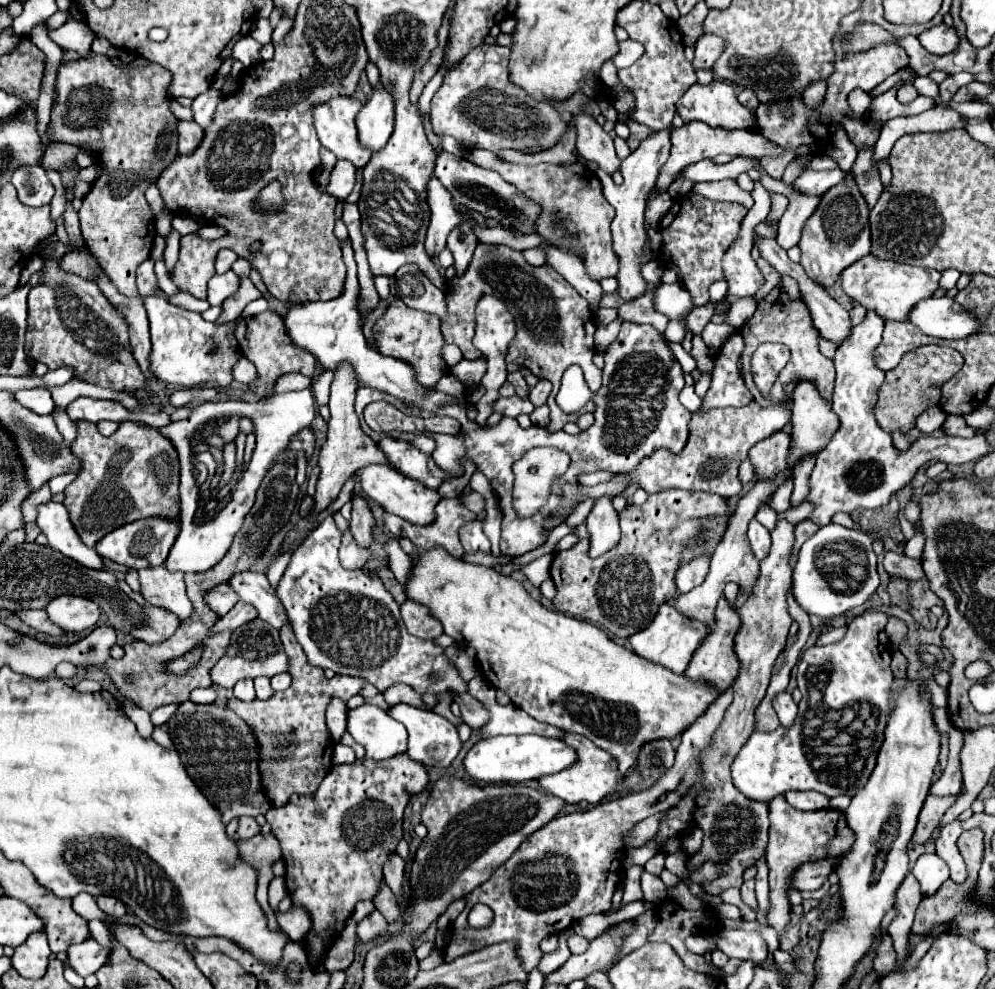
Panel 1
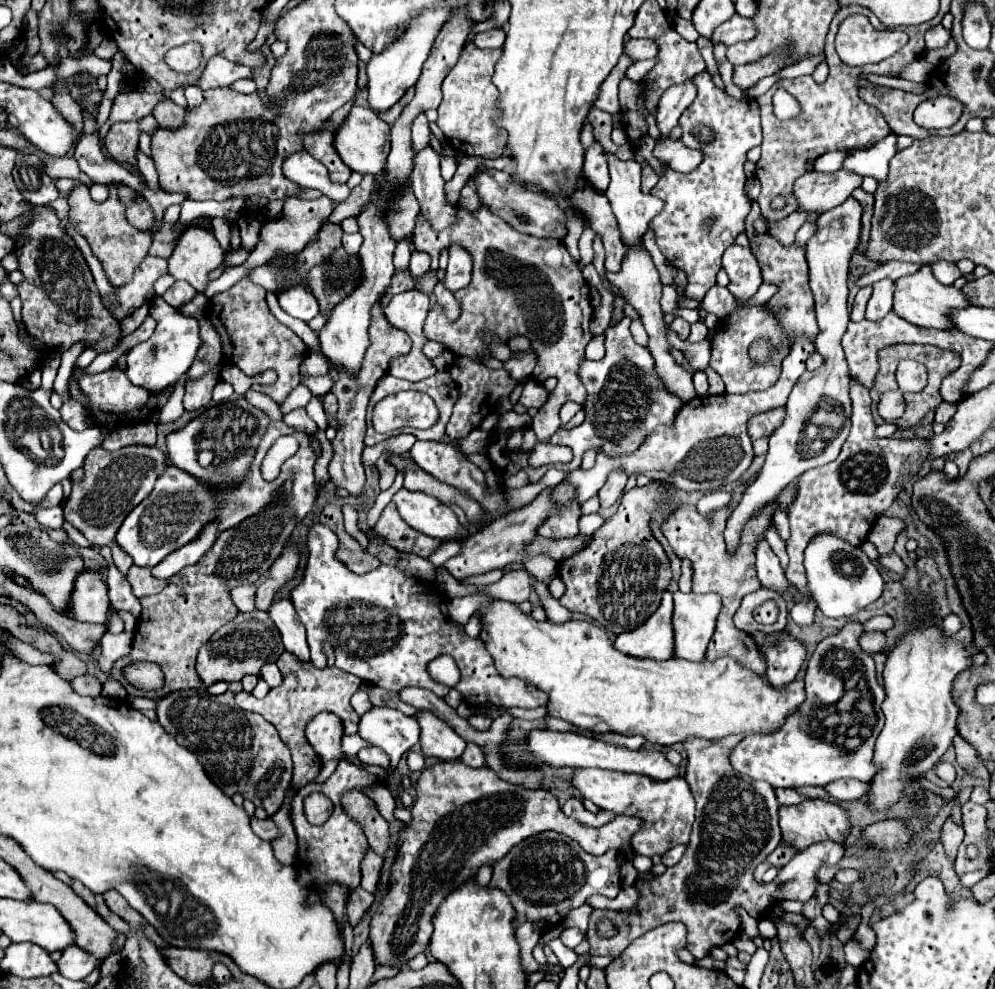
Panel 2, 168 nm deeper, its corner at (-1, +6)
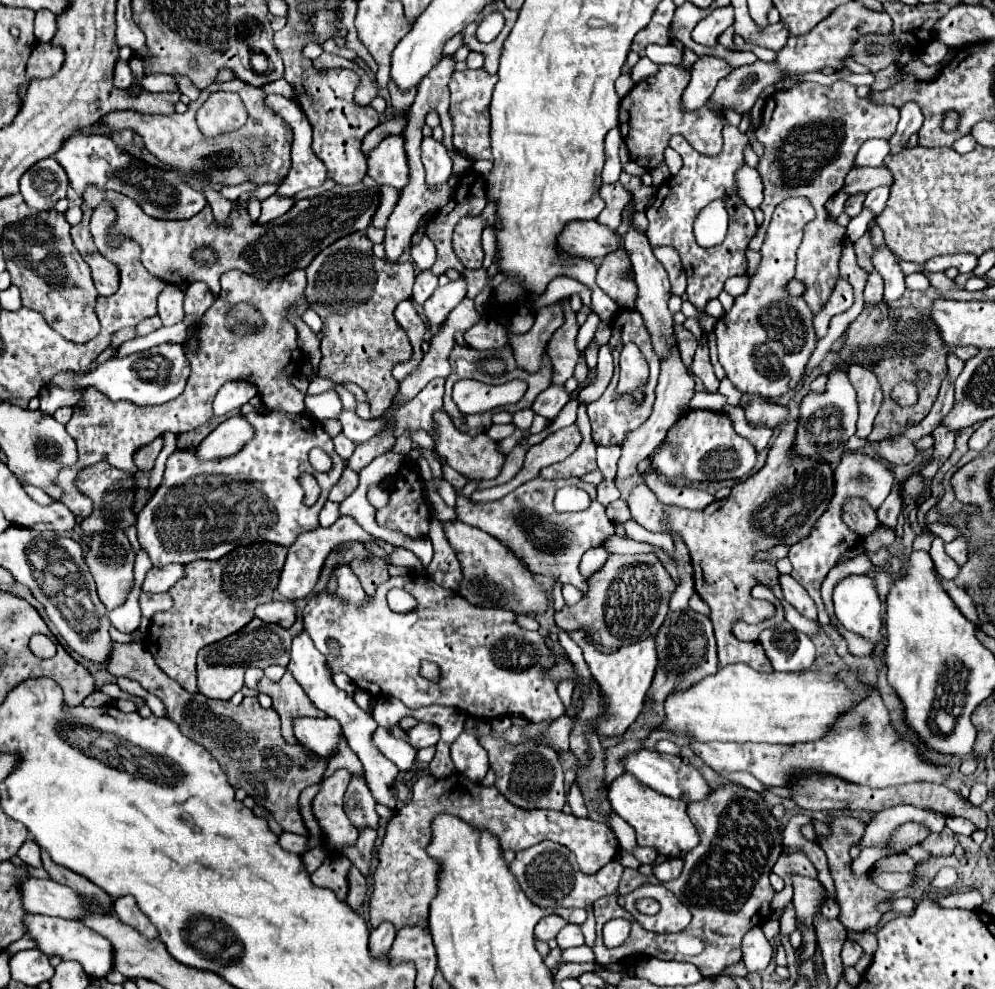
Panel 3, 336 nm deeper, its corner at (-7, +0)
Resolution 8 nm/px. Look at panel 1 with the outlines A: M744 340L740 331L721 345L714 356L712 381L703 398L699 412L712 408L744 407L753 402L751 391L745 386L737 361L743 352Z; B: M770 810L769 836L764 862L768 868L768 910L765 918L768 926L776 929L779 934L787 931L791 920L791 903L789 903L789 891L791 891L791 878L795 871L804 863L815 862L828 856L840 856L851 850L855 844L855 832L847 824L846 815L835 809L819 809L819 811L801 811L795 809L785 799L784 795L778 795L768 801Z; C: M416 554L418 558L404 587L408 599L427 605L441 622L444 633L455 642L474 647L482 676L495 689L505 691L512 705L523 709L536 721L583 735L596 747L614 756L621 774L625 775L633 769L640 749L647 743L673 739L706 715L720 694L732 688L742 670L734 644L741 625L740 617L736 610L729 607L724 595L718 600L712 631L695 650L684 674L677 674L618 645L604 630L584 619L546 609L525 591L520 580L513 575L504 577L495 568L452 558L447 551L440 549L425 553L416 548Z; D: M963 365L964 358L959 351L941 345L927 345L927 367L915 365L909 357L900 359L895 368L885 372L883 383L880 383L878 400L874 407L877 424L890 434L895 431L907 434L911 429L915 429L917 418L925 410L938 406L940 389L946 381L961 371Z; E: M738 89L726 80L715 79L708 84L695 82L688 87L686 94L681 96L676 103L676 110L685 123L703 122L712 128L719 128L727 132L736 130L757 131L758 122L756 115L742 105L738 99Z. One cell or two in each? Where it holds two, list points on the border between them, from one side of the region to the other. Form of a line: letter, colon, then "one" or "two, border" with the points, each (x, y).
A: one
B: one
C: two, border (683, 674), (691, 678), (701, 677), (708, 680), (720, 693)
D: one
E: one

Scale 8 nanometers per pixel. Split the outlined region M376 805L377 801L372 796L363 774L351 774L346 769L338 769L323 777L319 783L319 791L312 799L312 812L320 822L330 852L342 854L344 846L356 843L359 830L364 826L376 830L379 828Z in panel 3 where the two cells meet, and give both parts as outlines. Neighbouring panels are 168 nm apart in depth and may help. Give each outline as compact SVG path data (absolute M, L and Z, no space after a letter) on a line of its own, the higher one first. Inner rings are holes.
M346 769L335 770L334 773L324 776L319 783L319 791L312 799L312 812L320 822L321 829L326 840L326 845L330 852L342 854L342 849L346 845L354 844L358 840L359 830L352 825L350 819L343 809L343 797L350 784L351 773Z
M351 774L350 784L343 797L343 809L354 827L379 828L379 815L375 811L375 801L363 774Z

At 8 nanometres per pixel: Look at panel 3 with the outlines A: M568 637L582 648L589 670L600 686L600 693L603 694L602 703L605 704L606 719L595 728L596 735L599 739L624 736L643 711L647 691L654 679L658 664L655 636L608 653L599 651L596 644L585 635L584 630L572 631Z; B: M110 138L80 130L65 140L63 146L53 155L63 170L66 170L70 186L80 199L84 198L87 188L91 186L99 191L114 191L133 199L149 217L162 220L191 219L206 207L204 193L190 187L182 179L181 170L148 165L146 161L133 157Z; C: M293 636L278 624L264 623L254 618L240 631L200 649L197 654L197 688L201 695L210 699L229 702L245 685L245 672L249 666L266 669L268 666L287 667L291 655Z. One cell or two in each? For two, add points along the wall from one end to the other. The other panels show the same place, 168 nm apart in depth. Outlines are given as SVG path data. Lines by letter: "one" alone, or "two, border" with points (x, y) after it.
A: one
B: one
C: one

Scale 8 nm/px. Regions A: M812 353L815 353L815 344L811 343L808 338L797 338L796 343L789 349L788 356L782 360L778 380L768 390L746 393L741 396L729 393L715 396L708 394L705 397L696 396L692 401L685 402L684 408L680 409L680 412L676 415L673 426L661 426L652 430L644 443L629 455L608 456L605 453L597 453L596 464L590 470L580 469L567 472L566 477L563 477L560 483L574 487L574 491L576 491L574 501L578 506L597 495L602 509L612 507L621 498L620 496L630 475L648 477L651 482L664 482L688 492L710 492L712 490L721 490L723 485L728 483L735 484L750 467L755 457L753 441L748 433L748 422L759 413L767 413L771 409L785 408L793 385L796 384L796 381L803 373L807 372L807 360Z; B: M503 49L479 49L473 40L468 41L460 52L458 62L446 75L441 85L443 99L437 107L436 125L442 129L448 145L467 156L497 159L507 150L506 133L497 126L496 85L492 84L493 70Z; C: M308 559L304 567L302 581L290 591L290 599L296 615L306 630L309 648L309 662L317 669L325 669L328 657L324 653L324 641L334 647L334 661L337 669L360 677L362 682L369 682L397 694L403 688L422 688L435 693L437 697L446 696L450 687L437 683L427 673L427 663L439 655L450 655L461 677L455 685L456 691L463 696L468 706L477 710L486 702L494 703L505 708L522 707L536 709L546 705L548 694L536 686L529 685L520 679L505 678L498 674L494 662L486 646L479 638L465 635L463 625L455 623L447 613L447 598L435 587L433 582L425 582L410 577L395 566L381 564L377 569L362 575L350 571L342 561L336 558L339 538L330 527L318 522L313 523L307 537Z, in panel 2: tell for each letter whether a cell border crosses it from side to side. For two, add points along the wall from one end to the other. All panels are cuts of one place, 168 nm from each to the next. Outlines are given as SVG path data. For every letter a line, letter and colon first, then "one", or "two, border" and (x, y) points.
A: two, border (627, 477), (621, 468), (613, 469), (608, 474), (597, 494)
B: one
C: one

